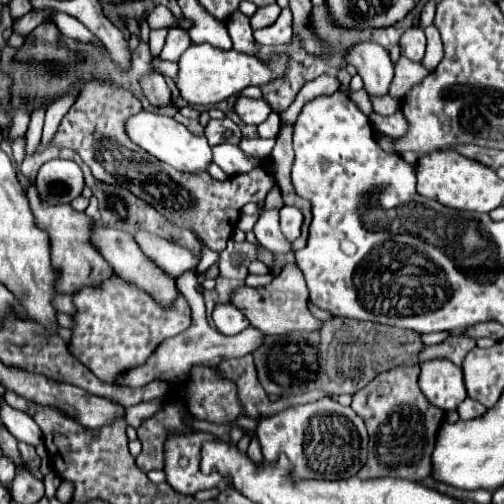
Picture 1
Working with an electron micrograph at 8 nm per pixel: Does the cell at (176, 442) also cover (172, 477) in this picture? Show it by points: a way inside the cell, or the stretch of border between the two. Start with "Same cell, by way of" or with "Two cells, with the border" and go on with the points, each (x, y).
Same cell, by way of (174, 459)

